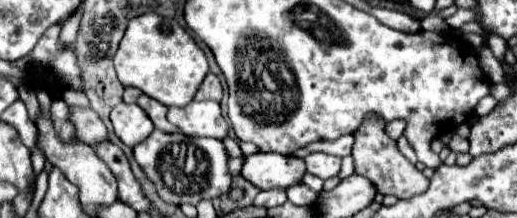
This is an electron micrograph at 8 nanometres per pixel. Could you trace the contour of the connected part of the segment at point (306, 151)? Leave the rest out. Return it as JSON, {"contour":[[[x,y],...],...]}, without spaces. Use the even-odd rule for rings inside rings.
{"contour":[[[344,135],[336,141],[316,141],[310,143],[302,149],[298,149],[294,155],[296,157],[308,157],[310,153],[326,153],[326,155],[338,155],[338,157],[346,157],[352,153],[352,145],[354,145],[354,137],[352,135]]]}

